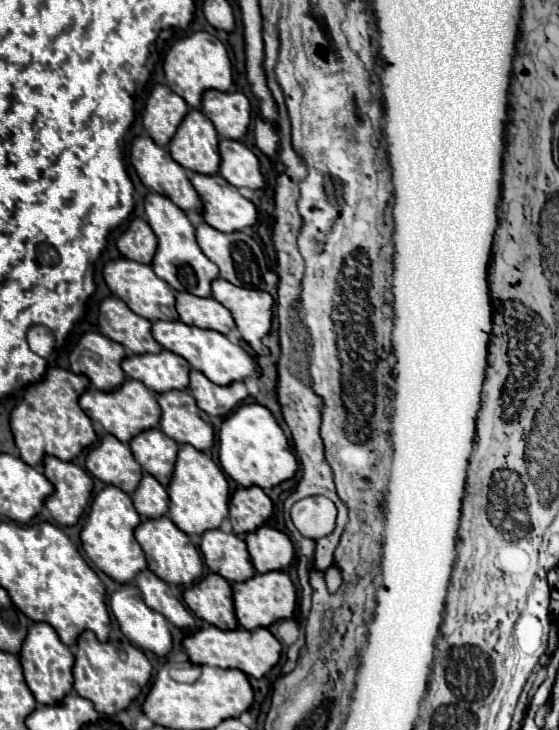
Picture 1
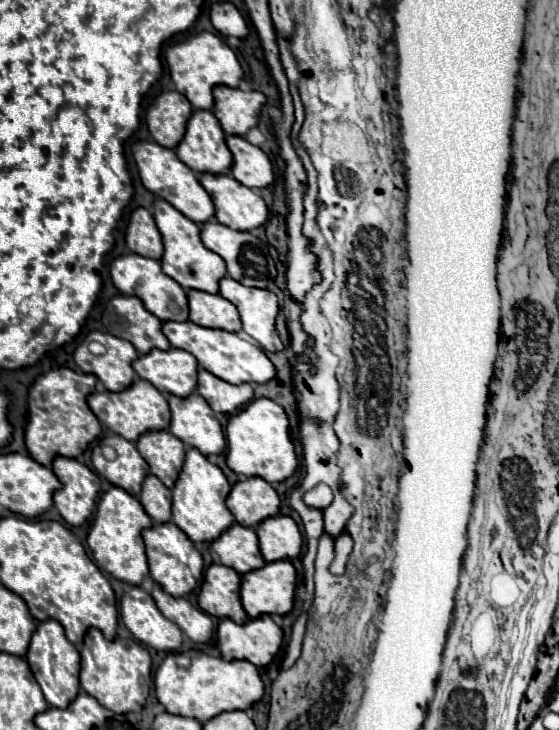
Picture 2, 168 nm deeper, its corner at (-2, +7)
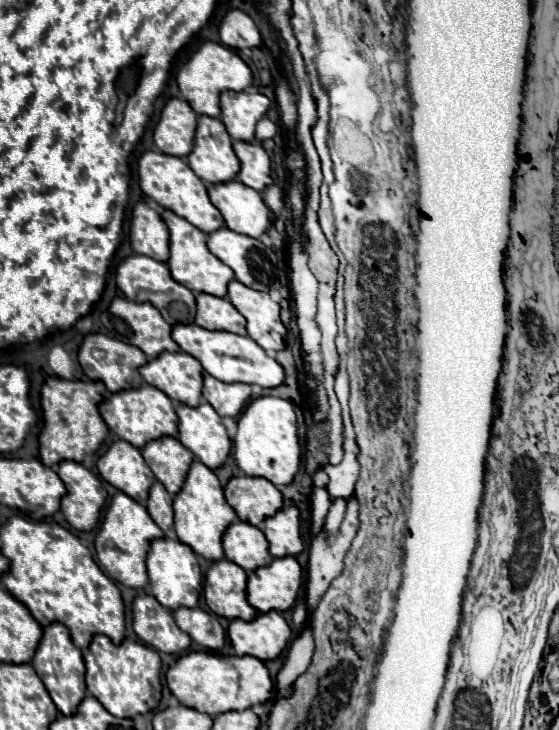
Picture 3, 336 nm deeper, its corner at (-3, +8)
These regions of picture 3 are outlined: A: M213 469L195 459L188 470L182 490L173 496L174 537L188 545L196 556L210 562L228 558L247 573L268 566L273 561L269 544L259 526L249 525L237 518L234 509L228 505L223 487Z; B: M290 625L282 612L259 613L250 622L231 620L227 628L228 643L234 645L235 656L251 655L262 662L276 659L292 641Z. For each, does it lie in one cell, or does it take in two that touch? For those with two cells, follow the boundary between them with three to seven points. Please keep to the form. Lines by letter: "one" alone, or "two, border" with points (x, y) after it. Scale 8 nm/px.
A: two, border (237, 518), (222, 535), (222, 548), (225, 557)
B: one

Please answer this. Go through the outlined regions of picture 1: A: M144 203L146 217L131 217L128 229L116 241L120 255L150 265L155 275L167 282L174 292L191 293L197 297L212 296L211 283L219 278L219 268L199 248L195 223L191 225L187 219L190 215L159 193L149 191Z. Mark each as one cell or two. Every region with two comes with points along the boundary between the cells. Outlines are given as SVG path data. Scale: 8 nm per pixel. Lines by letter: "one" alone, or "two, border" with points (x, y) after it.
A: two, border (145, 217), (146, 222), (157, 239), (151, 265)

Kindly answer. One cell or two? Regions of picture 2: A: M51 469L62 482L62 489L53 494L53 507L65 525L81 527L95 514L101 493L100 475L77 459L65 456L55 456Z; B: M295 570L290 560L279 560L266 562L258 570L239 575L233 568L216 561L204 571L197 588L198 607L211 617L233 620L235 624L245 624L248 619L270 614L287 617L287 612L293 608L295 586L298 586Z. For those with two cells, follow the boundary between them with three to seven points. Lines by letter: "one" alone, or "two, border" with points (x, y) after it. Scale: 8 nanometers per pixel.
A: one
B: two, border (241, 575), (238, 593), (240, 604), (248, 618)

